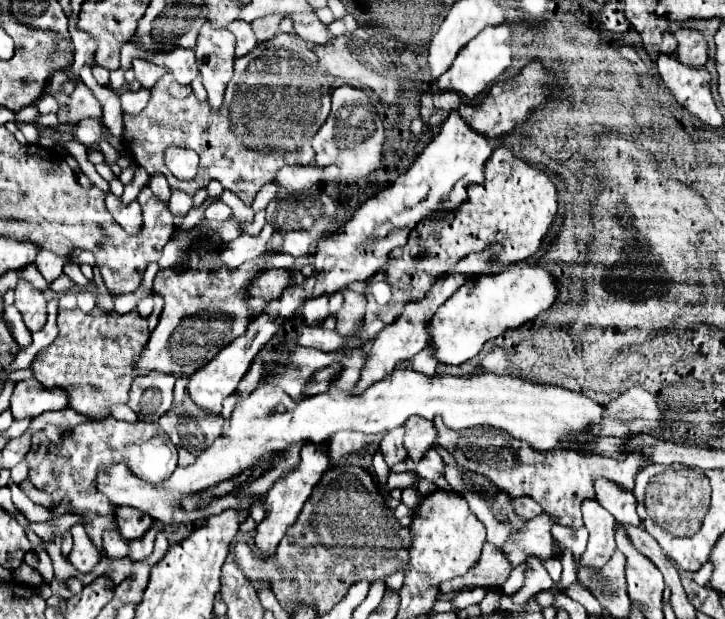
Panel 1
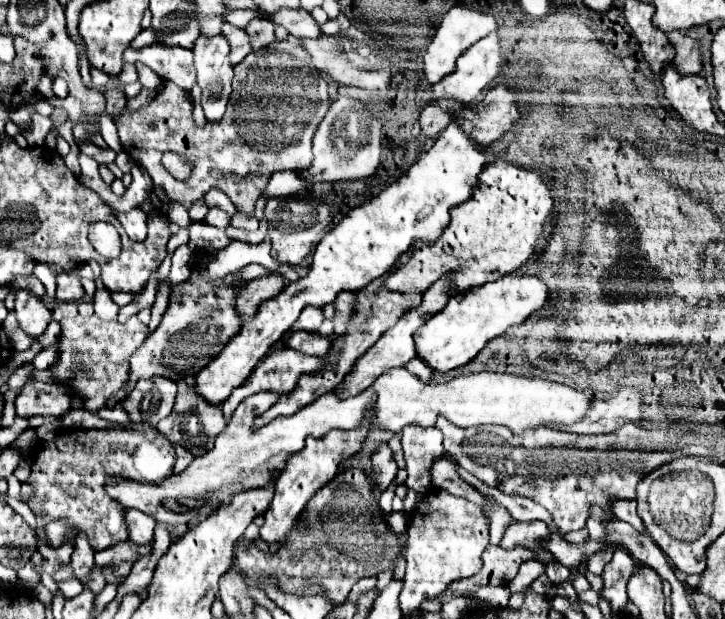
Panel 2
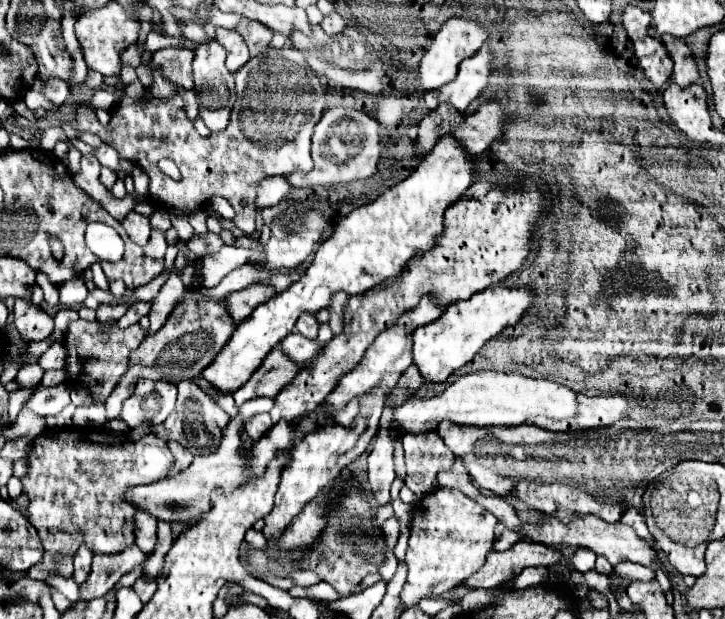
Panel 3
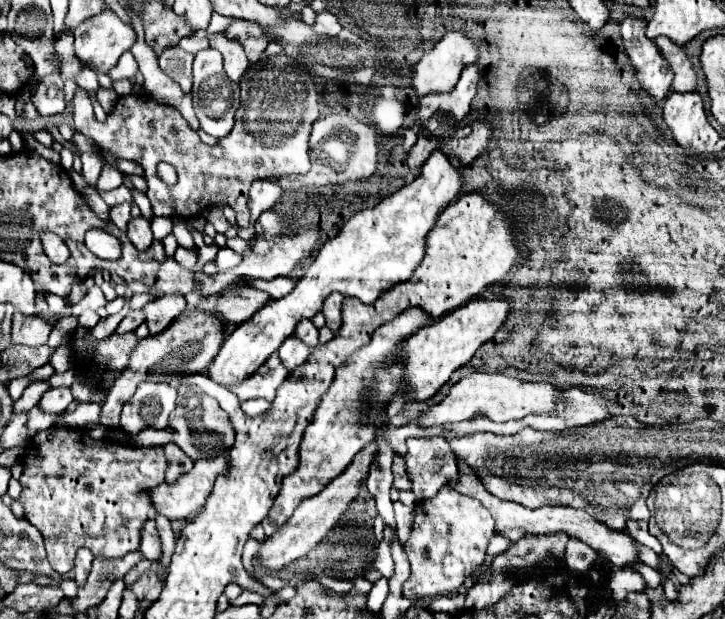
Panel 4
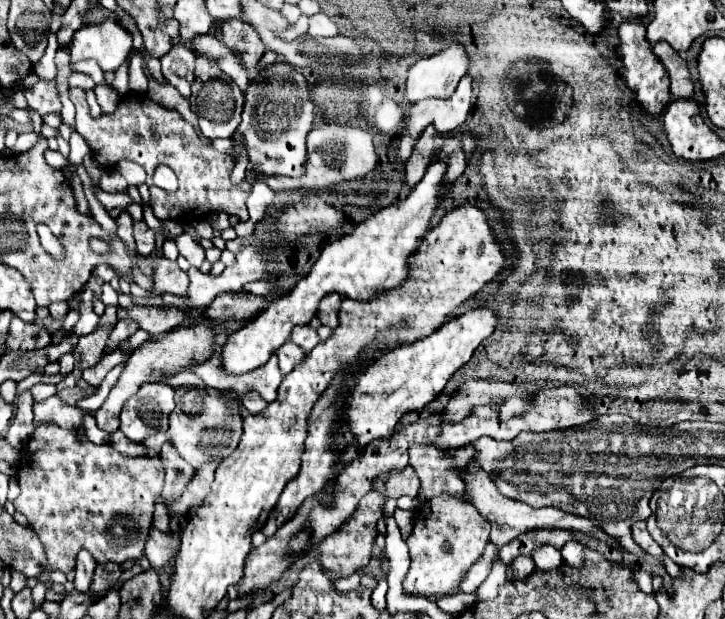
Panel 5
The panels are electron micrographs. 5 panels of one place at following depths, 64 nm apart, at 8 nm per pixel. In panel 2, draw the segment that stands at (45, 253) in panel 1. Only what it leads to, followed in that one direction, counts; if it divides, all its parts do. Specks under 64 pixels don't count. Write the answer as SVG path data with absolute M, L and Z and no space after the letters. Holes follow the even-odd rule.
M38 262L38 268L34 268L34 274L38 276L38 280L46 286L46 298L54 300L56 298L56 276L58 276L58 268L52 262Z

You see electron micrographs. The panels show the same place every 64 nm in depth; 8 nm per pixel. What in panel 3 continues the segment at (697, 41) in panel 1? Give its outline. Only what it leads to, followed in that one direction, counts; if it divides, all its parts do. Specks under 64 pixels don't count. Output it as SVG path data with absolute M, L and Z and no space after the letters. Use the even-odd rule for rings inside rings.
M662 36L662 42L666 44L666 50L670 52L672 60L674 60L674 72L672 78L676 84L684 86L692 84L698 80L698 66L696 66L696 58L690 50L690 46L686 44L684 38L676 38L676 36Z

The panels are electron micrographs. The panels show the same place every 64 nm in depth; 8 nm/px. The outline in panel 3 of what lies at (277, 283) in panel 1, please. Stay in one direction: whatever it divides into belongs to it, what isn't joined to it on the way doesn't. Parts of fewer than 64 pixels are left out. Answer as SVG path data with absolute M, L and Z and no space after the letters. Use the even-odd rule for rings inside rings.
M256 282L248 288L242 288L238 292L232 292L228 298L226 298L226 304L228 304L228 310L230 310L230 316L236 320L236 322L242 322L250 316L250 312L258 306L258 304L264 304L266 300L270 300L272 296L276 294L276 288L270 286L270 284L262 284L262 282Z

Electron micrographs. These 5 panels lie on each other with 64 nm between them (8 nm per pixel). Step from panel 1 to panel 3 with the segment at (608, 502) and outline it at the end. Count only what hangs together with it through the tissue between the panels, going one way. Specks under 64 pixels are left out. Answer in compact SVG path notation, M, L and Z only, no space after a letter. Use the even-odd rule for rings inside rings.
M628 508L628 510L624 510L620 520L622 520L624 524L630 524L630 526L638 532L638 536L642 536L644 540L650 540L650 544L654 544L654 540L652 540L652 536L650 536L650 532L648 532L646 522L644 522L644 516L642 516L636 508Z

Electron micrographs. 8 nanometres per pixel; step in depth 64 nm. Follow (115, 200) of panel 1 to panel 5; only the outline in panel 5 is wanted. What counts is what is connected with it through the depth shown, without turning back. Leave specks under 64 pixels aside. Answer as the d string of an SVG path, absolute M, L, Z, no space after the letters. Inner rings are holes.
M144 220L134 222L134 240L136 240L136 250L140 254L150 254L154 250L154 232L146 226Z

